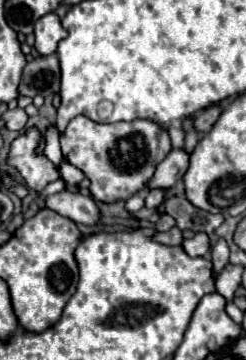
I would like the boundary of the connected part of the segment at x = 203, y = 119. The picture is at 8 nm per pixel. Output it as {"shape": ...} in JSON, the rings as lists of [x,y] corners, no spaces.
{"shape":[[[211,105],[211,107],[207,107],[207,109],[203,109],[203,111],[197,113],[193,125],[195,125],[197,131],[207,133],[213,127],[215,119],[219,119],[219,115],[221,115],[221,107],[219,105]]]}

